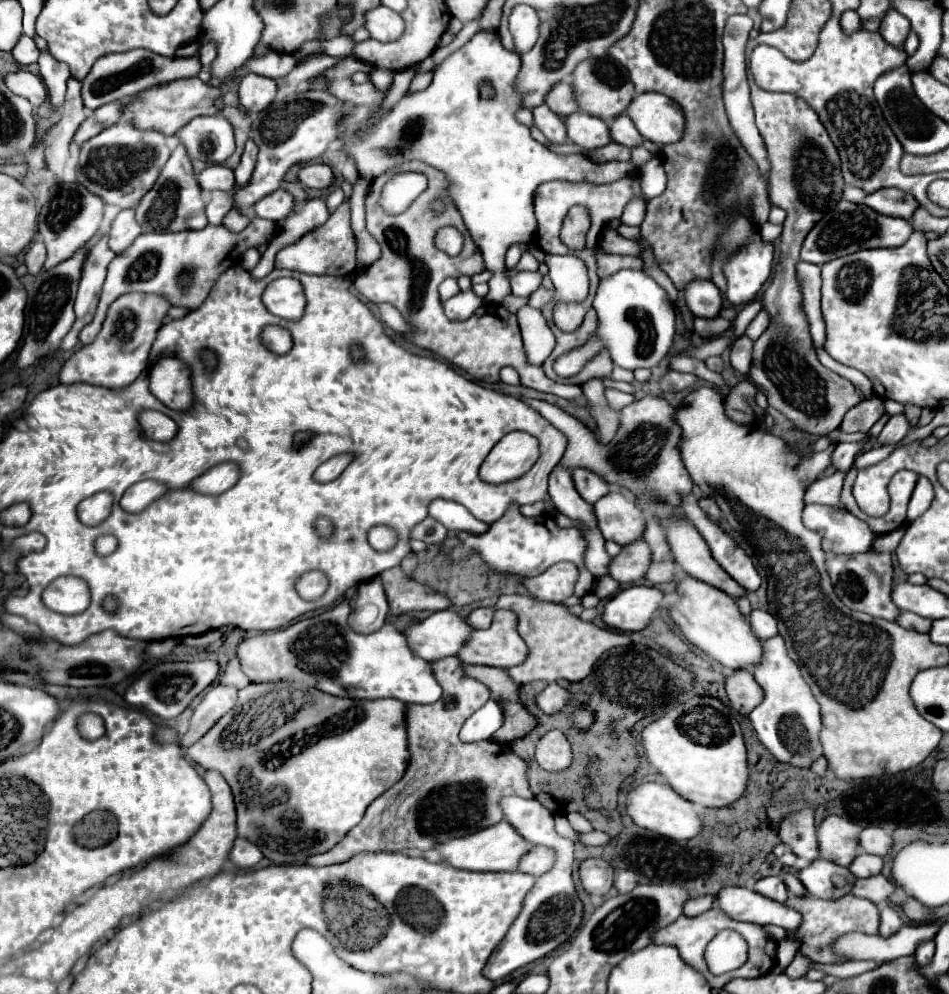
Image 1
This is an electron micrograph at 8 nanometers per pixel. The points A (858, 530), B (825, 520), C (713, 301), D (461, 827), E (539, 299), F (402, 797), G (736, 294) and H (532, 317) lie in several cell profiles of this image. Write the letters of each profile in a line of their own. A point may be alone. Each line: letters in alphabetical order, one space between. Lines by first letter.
A B
C
D F
E
G
H

